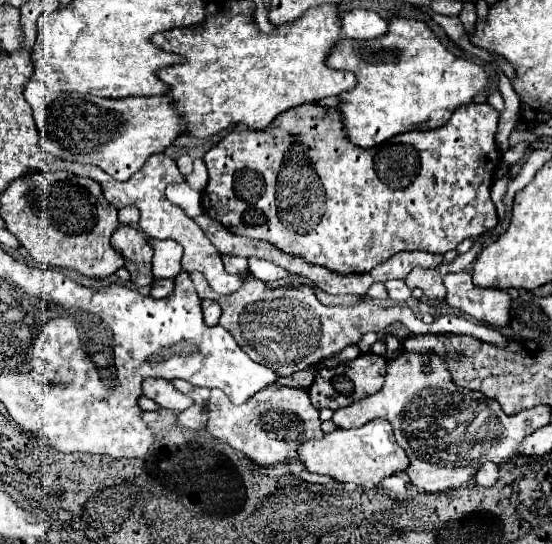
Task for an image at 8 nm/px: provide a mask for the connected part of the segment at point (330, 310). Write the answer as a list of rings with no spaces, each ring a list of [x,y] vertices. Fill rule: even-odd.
[[[248,271],[240,273],[244,285],[242,289],[238,289],[236,293],[230,295],[216,295],[206,277],[202,277],[202,273],[190,273],[190,279],[196,287],[196,293],[200,299],[214,299],[220,303],[222,307],[222,317],[220,317],[220,325],[232,333],[232,337],[238,341],[238,345],[242,347],[242,351],[256,363],[274,369],[276,375],[280,377],[288,377],[296,371],[308,369],[314,363],[318,363],[324,357],[332,357],[336,353],[340,353],[344,347],[348,345],[356,345],[360,341],[360,337],[368,331],[374,333],[382,333],[386,327],[389,327],[394,321],[402,321],[408,331],[412,334],[455,334],[455,335],[472,335],[476,339],[482,339],[486,343],[492,343],[496,347],[506,347],[508,339],[498,331],[492,329],[486,323],[478,323],[464,316],[446,315],[436,318],[432,323],[426,324],[418,319],[410,307],[390,307],[382,309],[378,307],[374,301],[362,301],[358,305],[350,305],[350,307],[326,307],[318,301],[318,297],[314,295],[314,291],[310,287],[292,287],[292,301],[278,299],[278,289],[266,287],[262,281],[254,279]],[[256,287],[256,289],[266,289],[266,295],[270,297],[270,303],[266,303],[268,299],[264,297],[262,303],[260,301],[250,301],[246,307],[246,289]]]

